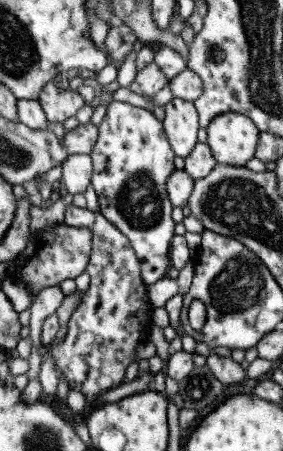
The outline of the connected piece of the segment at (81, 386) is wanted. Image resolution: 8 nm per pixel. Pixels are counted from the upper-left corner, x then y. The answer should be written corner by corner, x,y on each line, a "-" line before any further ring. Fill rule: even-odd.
71,203
65,207
63,223
91,233
92,249
84,271
89,276
89,286
67,321
65,336
48,346
58,376
64,376
69,389
81,392
86,411
95,408
105,390
122,382
125,368
135,360
135,348
147,340
154,308
147,303
147,286
140,278
134,250
113,223
107,222
99,211
92,212

